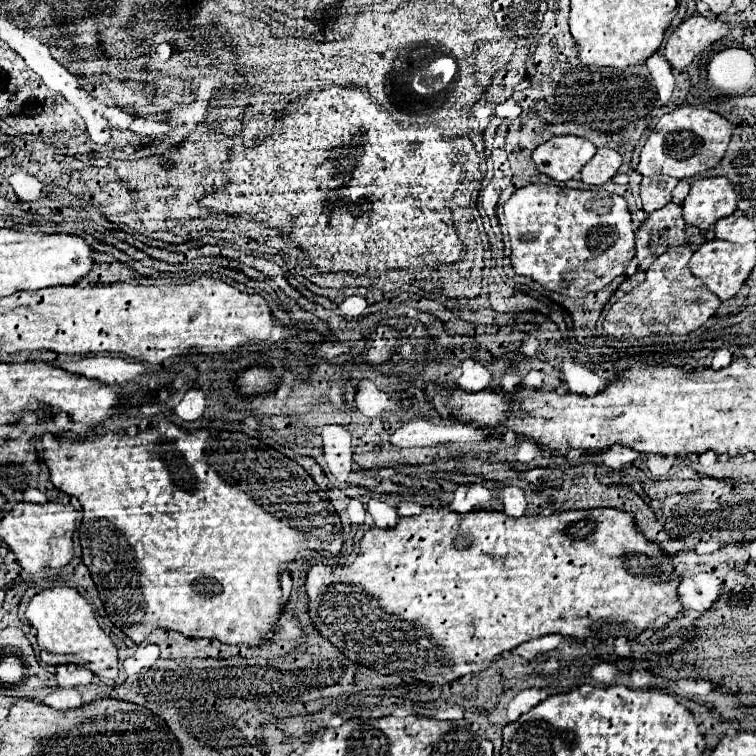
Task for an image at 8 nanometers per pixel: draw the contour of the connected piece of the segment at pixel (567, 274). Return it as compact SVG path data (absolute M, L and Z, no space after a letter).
M529 184L505 202L511 266L551 292L583 298L625 272L635 256L635 232L625 198L605 190L569 190Z

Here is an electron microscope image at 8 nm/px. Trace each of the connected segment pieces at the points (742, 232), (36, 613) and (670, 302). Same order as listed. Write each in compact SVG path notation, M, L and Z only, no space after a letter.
M733 214L715 224L715 238L737 242L737 244L747 244L755 240L755 228L749 218L743 214Z
M51 588L39 592L27 606L27 620L37 630L37 642L41 650L41 662L51 666L77 664L91 670L101 678L117 678L117 648L111 638L101 630L89 602L73 588Z
M669 248L647 270L645 282L619 298L607 312L603 328L618 339L643 338L655 334L689 334L715 315L721 300L699 282L691 270L691 248Z

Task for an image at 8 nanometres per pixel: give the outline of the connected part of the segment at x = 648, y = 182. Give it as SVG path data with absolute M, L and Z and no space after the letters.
M643 178L641 204L645 212L655 212L671 202L671 192L677 186L677 178Z

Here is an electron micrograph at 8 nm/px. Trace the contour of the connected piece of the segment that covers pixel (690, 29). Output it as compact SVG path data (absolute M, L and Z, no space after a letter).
M699 14L691 16L689 20L685 20L681 26L677 26L677 30L671 32L663 56L667 58L667 62L681 70L685 66L689 66L693 62L693 58L703 52L707 46L711 46L713 42L721 40L727 32L729 32L729 24L719 22L719 20L707 20Z

